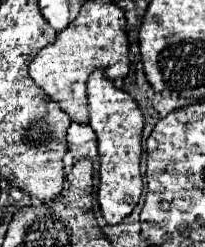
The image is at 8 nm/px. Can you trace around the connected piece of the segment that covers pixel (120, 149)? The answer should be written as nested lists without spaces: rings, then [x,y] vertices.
[[[97,69],[87,81],[87,97],[89,97],[89,125],[97,133],[99,143],[99,161],[101,161],[101,181],[99,181],[99,205],[103,217],[109,225],[117,225],[123,221],[133,207],[139,203],[143,181],[141,181],[141,133],[145,127],[145,117],[133,97],[123,89],[117,89],[107,77],[103,69]]]

